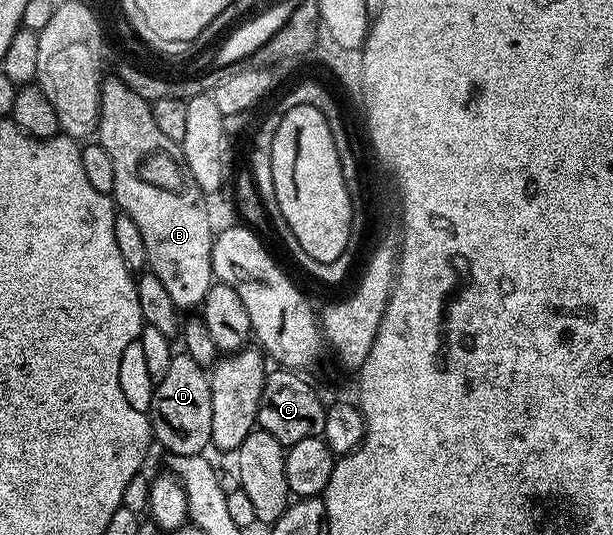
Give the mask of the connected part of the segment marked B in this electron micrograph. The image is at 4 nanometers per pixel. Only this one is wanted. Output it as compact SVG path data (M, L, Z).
M117 77L102 80L96 139L106 150L108 157L112 157L112 169L116 172L112 198L117 210L130 217L139 226L140 234L144 237L149 274L160 277L164 289L168 289L168 297L172 297L179 312L190 313L186 311L193 307L194 310L201 308L204 297L208 297L208 289L216 282L212 265L216 232L208 225L204 193L198 188L188 169L180 144L172 141L156 126L153 106L144 97L140 97L140 93L132 93L132 89L128 89L128 85L124 85L124 81Z

